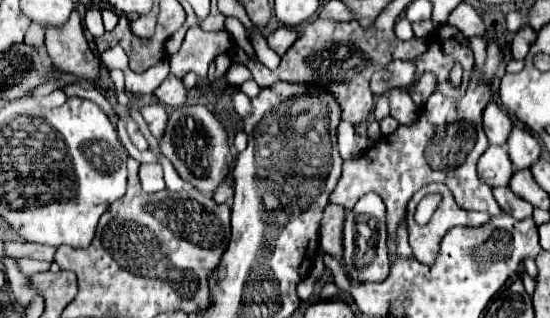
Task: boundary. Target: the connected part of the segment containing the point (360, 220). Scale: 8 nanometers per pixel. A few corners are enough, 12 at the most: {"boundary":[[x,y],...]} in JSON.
{"boundary":[[368,193],[346,213],[344,269],[358,283],[390,273],[386,207]]}

